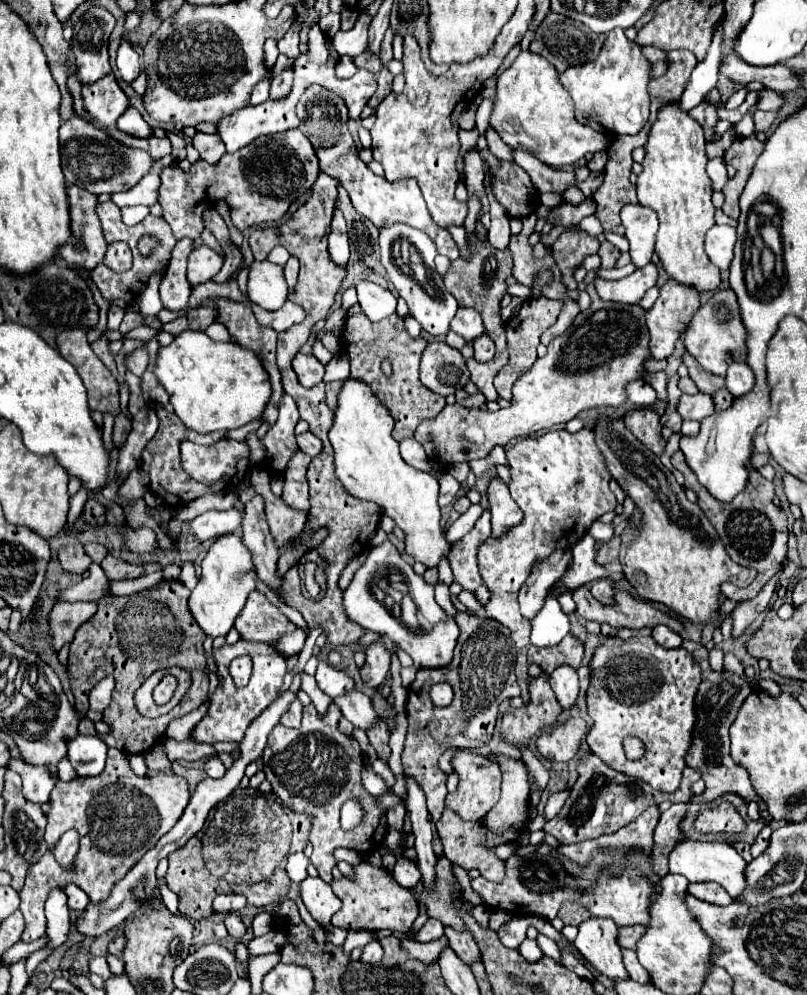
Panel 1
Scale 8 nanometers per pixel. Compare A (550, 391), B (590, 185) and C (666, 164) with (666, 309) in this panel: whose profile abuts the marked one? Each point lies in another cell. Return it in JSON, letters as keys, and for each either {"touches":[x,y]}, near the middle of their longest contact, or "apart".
{"A":{"touches":[649,335]},"B":"apart","C":{"touches":[685,285]}}

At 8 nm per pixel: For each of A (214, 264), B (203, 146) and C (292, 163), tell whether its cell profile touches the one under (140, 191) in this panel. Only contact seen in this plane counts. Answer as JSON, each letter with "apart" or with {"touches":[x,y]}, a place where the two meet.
{"A":"apart","B":"apart","C":{"touches":[160,182]}}

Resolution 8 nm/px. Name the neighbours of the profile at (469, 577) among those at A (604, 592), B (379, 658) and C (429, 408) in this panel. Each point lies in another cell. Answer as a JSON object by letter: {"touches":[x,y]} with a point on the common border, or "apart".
{"A":"apart","B":"apart","C":"apart"}

